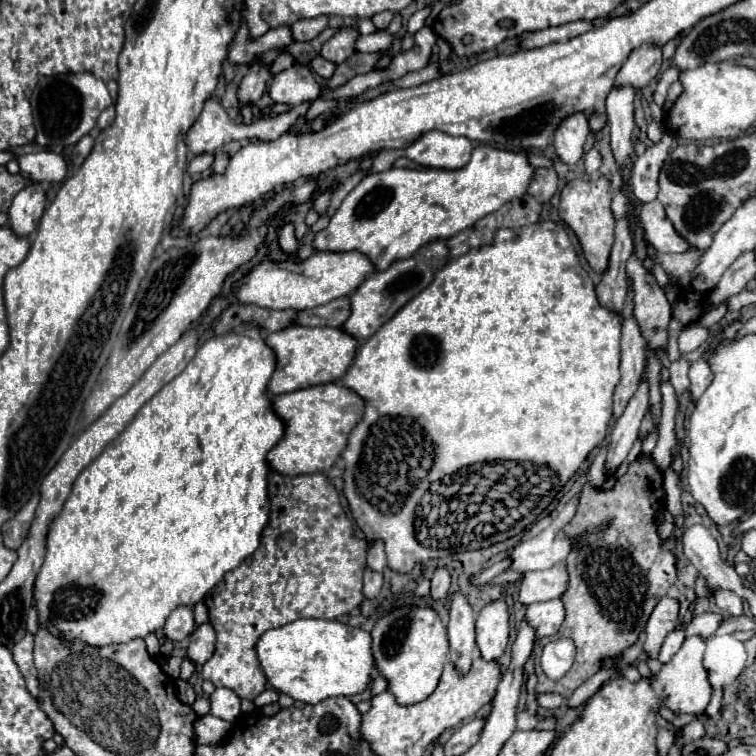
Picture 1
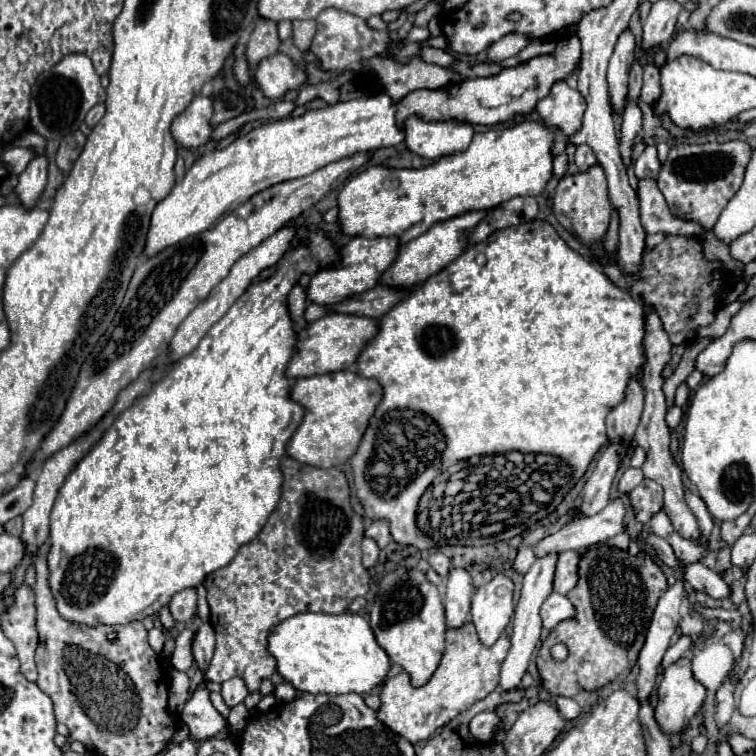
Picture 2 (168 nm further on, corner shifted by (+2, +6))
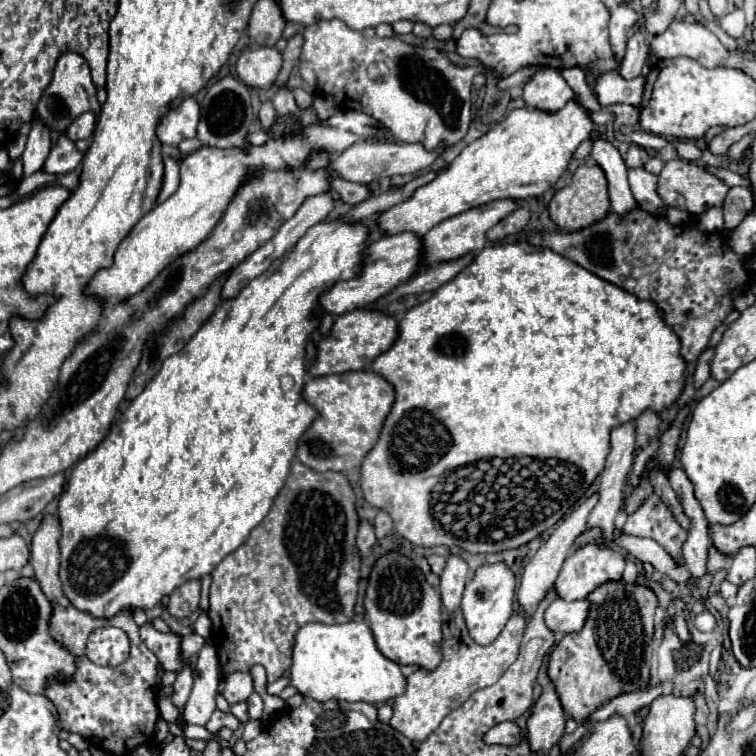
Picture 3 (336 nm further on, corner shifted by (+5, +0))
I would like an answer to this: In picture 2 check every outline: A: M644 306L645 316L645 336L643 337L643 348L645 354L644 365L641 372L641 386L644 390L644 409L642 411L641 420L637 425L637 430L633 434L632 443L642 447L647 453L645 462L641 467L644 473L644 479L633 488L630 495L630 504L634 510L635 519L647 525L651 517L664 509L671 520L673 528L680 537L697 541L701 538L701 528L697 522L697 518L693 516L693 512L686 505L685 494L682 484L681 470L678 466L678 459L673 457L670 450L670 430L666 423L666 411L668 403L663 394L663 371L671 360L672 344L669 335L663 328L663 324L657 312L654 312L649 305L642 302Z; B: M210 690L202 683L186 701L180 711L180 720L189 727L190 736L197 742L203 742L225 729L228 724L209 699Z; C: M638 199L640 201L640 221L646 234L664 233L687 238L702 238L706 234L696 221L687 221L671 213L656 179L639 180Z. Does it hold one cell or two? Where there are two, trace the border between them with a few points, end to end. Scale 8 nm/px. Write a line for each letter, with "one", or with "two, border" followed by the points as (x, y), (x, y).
A: two, border (644, 478), (650, 478), (661, 485), (663, 490), (663, 508)
B: one
C: one

